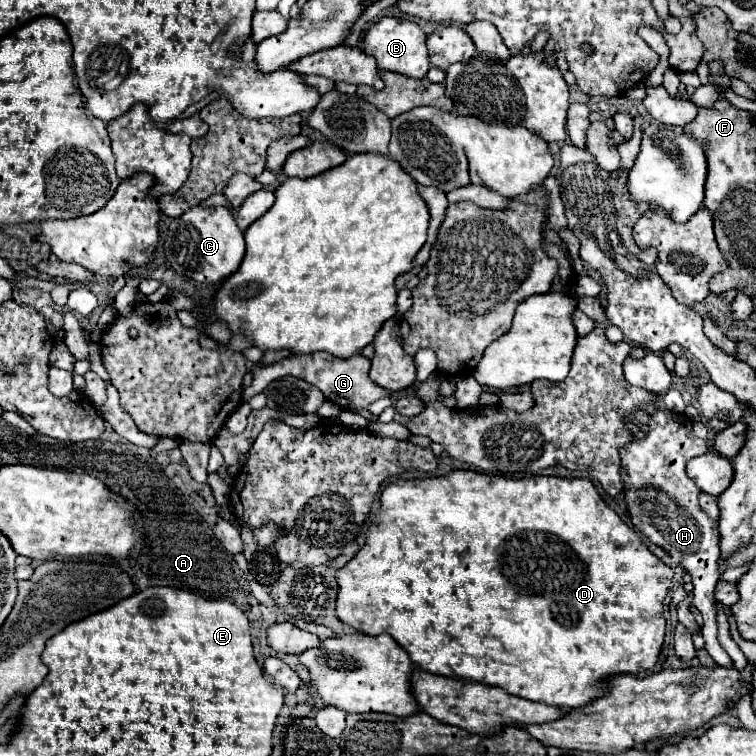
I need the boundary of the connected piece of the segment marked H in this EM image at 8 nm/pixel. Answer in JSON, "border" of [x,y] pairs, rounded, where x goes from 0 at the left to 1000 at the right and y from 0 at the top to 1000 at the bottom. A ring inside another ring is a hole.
{"border":[[[868,542],[865,548],[857,550],[857,571],[841,582],[836,582],[833,587],[825,587],[820,593],[820,627],[823,627],[823,638],[825,638],[825,664],[833,680],[836,693],[868,722],[873,722],[876,728],[881,728],[889,741],[902,749],[913,762],[915,762],[915,772],[918,772],[918,802],[929,810],[931,817],[931,828],[929,828],[929,841],[934,847],[931,857],[939,862],[939,868],[944,870],[944,876],[950,881],[968,881],[966,868],[955,860],[955,854],[950,852],[947,844],[947,807],[944,807],[944,775],[952,767],[952,751],[950,751],[950,690],[942,688],[934,677],[929,677],[926,667],[923,667],[923,653],[926,646],[918,640],[918,635],[907,627],[907,614],[910,608],[915,608],[918,603],[934,601],[937,598],[937,587],[934,582],[923,579],[915,571],[915,556],[907,550],[907,561],[905,561],[905,550],[889,542]],[[854,646],[865,646],[870,653],[881,653],[886,661],[892,664],[854,664],[862,659],[854,659]]]}

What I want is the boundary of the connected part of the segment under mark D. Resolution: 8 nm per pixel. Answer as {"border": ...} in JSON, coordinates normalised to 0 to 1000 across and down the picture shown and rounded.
{"border":[[[601,622],[590,630],[519,638],[505,648],[503,664],[505,669],[484,704],[479,728],[444,757],[444,815],[474,836],[489,841],[516,839],[558,886],[593,897],[640,902],[706,929],[722,929],[743,937],[770,937],[799,918],[796,910],[802,907],[796,905],[802,905],[802,899],[817,892],[844,892],[847,886],[860,886],[870,876],[881,833],[876,796],[889,772],[892,757],[854,725],[841,701],[825,693],[820,683],[802,669],[778,632],[712,628],[679,634],[624,622]]]}

